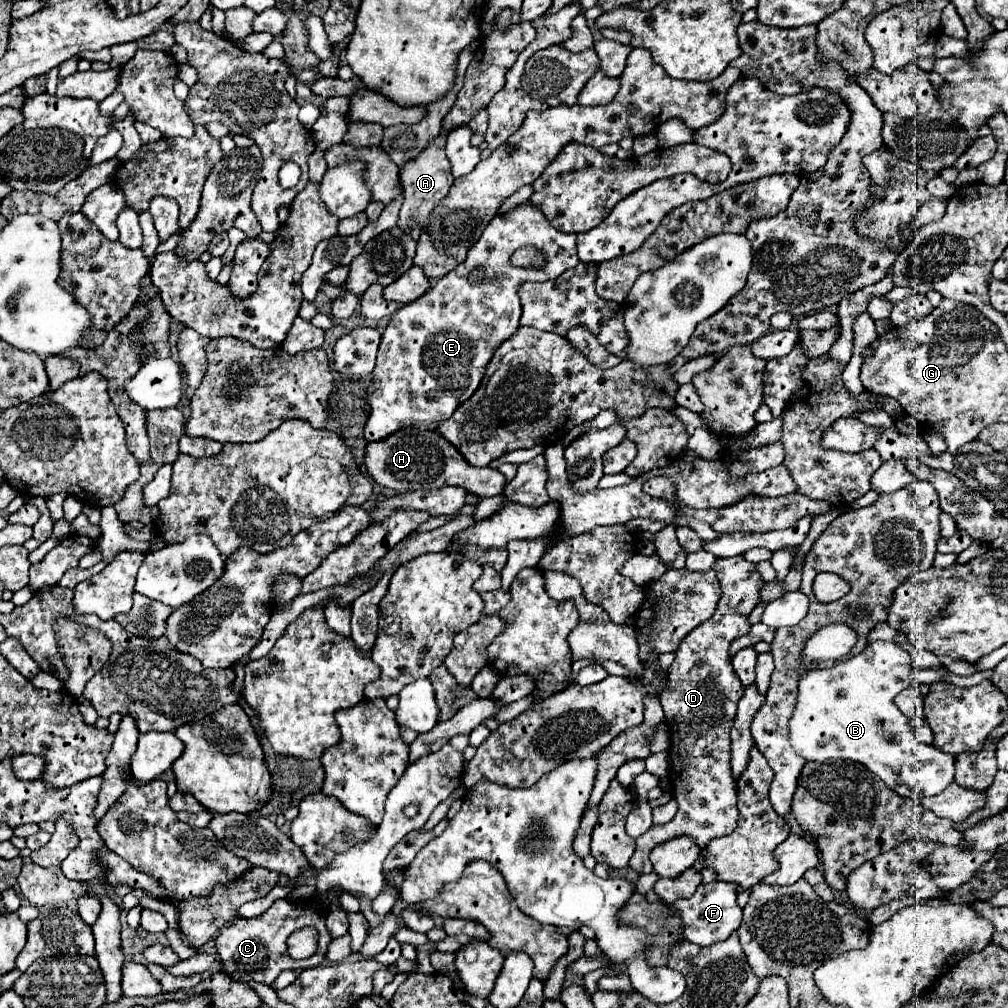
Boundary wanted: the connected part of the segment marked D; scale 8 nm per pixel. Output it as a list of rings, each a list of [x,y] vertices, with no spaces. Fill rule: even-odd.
[[[743,556],[719,558],[719,560],[715,560],[713,570],[717,572],[717,580],[721,584],[721,598],[717,602],[717,610],[707,622],[703,622],[695,630],[691,630],[685,636],[685,640],[679,644],[679,648],[675,652],[675,660],[667,670],[667,680],[669,680],[667,688],[661,696],[661,704],[663,704],[665,718],[667,718],[665,724],[671,734],[671,748],[669,748],[671,774],[669,774],[669,778],[671,778],[671,786],[673,786],[673,798],[677,798],[677,802],[679,802],[679,810],[671,822],[651,826],[645,834],[641,834],[637,838],[637,848],[629,860],[629,866],[639,874],[653,872],[649,852],[655,846],[659,846],[661,842],[667,842],[667,840],[679,838],[679,836],[693,836],[697,846],[701,850],[705,850],[705,846],[713,838],[727,836],[737,826],[739,814],[737,814],[737,790],[733,784],[735,780],[731,776],[731,766],[729,766],[729,758],[731,758],[729,730],[733,726],[737,702],[743,696],[743,686],[741,686],[741,680],[737,678],[737,674],[733,674],[733,666],[729,662],[729,644],[733,642],[733,638],[739,638],[749,632],[749,628],[751,628],[749,614],[761,602],[761,588],[765,582],[757,574],[755,564],[747,562]]]

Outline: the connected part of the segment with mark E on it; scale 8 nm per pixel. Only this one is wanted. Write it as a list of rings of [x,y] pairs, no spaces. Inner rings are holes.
[[[529,202],[513,214],[495,216],[483,236],[469,248],[465,262],[443,276],[417,302],[401,306],[391,316],[369,384],[371,414],[365,438],[379,442],[403,428],[437,430],[477,390],[497,346],[517,332],[521,318],[519,286],[523,282],[555,280],[565,270],[575,268],[577,262],[575,234],[553,230]],[[527,244],[547,254],[545,268],[517,268],[511,264],[513,252]],[[477,268],[485,270],[483,280],[471,284],[469,276]]]

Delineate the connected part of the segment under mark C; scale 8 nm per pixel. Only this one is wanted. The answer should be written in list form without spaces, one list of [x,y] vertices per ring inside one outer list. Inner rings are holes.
[[[315,896],[311,898],[303,898],[303,900],[275,900],[273,906],[251,920],[233,920],[229,926],[225,926],[225,930],[219,932],[219,936],[215,938],[215,948],[217,948],[217,956],[221,958],[221,972],[225,976],[229,976],[233,982],[259,982],[265,986],[271,986],[277,976],[283,970],[293,970],[297,966],[297,962],[287,954],[287,938],[291,932],[301,930],[305,926],[315,926],[319,930],[319,950],[315,956],[311,956],[307,960],[307,966],[319,966],[325,962],[327,956],[327,946],[331,942],[329,938],[329,930],[325,926],[325,916],[327,916],[327,908],[325,906],[313,906]]]

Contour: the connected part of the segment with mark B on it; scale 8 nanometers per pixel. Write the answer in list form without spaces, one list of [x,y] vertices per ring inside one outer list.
[[[871,642],[867,648],[849,658],[849,666],[831,666],[823,670],[813,670],[813,674],[799,678],[799,698],[795,712],[789,720],[789,742],[793,750],[805,762],[825,762],[825,760],[853,760],[867,766],[877,774],[887,788],[899,796],[921,800],[925,796],[941,794],[955,776],[955,758],[951,754],[941,754],[931,744],[925,744],[915,734],[915,722],[909,720],[893,702],[893,698],[913,682],[913,662],[909,654],[893,642]]]

